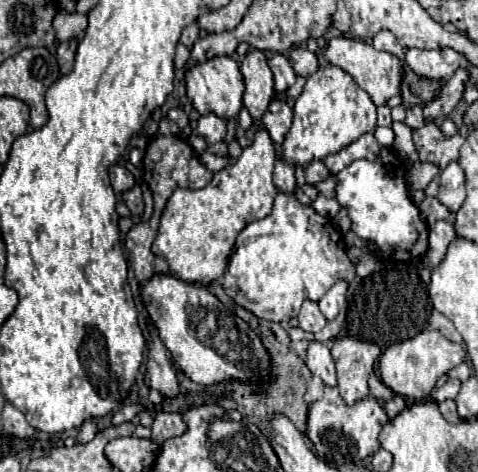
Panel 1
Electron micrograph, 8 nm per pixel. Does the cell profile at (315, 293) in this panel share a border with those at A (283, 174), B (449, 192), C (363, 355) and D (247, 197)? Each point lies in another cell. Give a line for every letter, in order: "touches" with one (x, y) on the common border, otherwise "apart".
A: touches (286, 192)
B: apart
C: apart
D: touches (242, 230)

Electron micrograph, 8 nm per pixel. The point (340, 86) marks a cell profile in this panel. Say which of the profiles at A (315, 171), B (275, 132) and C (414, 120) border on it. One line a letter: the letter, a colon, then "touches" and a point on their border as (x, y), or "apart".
A: touches (312, 161)
B: touches (289, 128)
C: apart

